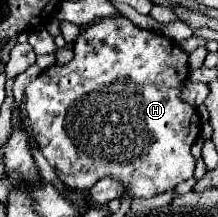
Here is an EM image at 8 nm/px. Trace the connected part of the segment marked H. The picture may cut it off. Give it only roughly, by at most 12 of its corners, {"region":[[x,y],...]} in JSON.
{"region":[[126,16],[25,88],[58,178],[194,176],[188,52]]}

